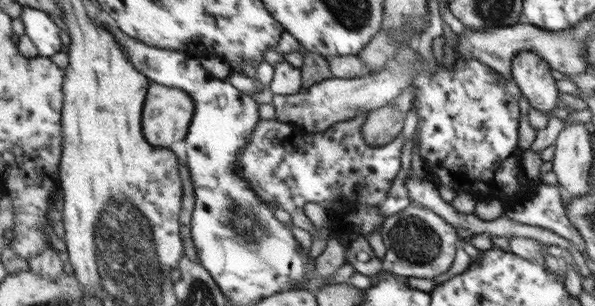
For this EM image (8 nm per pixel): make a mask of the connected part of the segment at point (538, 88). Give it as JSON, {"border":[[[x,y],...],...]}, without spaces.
{"border":[[[522,51],[513,58],[512,72],[514,82],[530,108],[548,114],[557,104],[557,80],[549,72],[549,64],[539,54]]]}

